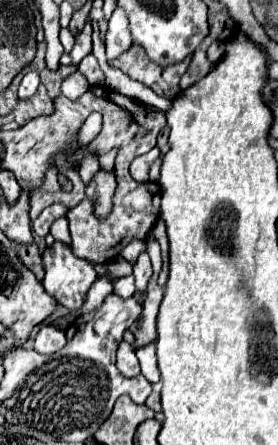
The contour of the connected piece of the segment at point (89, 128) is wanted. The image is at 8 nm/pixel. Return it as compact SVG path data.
M93 112L93 114L83 122L83 126L81 126L79 132L77 132L79 148L83 148L85 144L89 144L89 142L99 134L99 130L101 130L101 114Z

